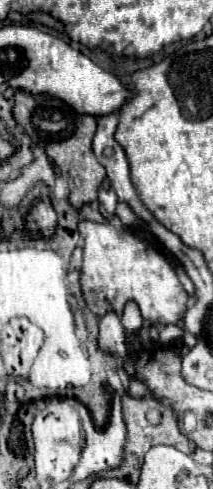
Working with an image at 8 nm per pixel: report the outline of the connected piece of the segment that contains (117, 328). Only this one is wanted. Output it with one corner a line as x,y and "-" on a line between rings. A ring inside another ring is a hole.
109,310
99,322
99,346
105,352
111,352
119,358
127,358
127,344
123,340
123,326
119,324
119,316

